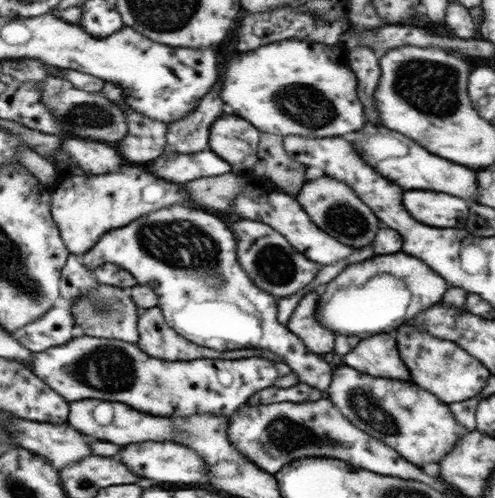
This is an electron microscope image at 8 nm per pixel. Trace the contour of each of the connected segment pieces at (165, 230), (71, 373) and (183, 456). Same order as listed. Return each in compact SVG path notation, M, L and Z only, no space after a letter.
M178 204L110 230L80 260L90 270L104 263L115 264L130 271L138 285L151 286L169 325L184 338L214 350L268 349L284 358L298 374L298 382L326 394L332 384L332 366L280 324L276 316L279 298L257 288L240 268L236 244L220 216Z
M88 335L74 337L73 340L66 342L65 345L53 347L44 352L34 353L32 358L33 360L28 363L28 366L32 367L33 373L37 374L38 378L41 378L44 382L49 383L49 385L53 387L55 391L58 391L58 394L61 394L62 398L65 398L70 404L74 401L84 401L85 399L123 402L136 410L151 415L173 418L188 417L192 416L192 414L214 414L229 417L236 413L243 405L245 406L246 400L248 400L252 394L256 394L256 392L262 390L262 388L272 386L272 384L278 380L278 376L280 376L280 372L276 370L274 362L270 362L270 360L266 360L266 358L242 358L242 360L198 360L198 362L166 362L166 360L160 360L160 358L150 357L149 354L146 354L145 351L135 343L124 342L123 340L118 339L98 338Z
M144 442L144 444L130 444L120 452L120 460L138 476L158 480L158 482L206 482L208 480L208 466L205 458L198 456L192 448L174 444L174 442Z

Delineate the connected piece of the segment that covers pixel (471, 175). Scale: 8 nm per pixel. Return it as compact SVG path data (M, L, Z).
M367 122L364 128L344 136L356 144L362 158L370 162L380 174L386 174L392 182L398 182L404 190L438 190L446 194L458 194L458 198L472 202L478 194L478 179L476 173L467 166L452 162L451 160L436 156L428 152L416 141L386 128Z

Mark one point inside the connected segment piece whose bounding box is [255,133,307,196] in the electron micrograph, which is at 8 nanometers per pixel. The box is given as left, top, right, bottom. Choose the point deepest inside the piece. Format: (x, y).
(288, 175)

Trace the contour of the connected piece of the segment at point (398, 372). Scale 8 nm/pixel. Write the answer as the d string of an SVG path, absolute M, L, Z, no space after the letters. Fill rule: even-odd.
M388 334L370 336L342 355L344 364L378 377L408 380L410 372L404 366L396 348L396 340Z

